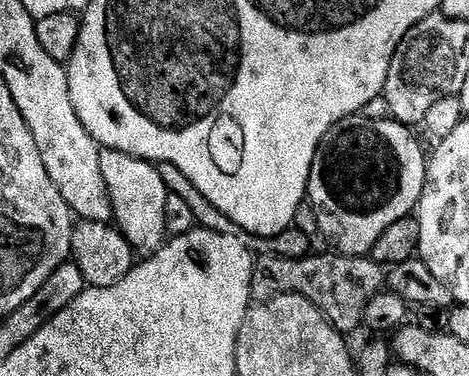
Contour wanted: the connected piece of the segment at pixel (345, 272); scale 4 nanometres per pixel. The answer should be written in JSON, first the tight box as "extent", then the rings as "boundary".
{"extent":[251,253,385,333],"boundary":[[[312,253],[303,259],[286,259],[276,255],[264,255],[254,260],[251,269],[251,297],[256,304],[268,303],[277,295],[300,295],[308,299],[321,314],[327,316],[327,320],[340,333],[360,330],[363,327],[365,317],[365,305],[373,301],[379,292],[385,287],[384,264],[375,262],[370,257],[361,255],[344,255],[342,253],[332,254],[332,259],[327,255]]]}

